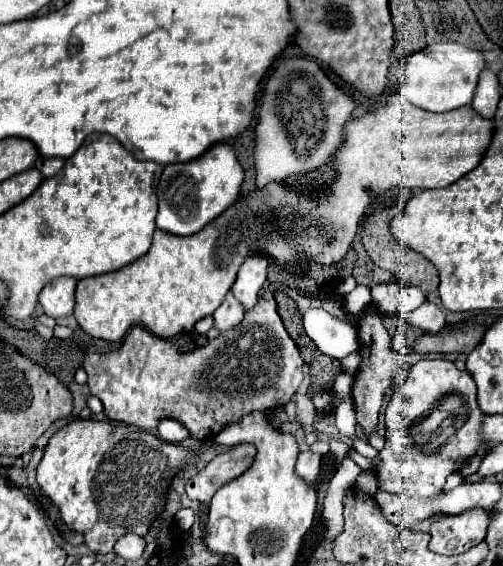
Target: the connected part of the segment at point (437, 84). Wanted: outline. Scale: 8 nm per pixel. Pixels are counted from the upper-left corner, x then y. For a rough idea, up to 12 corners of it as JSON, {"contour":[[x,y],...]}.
{"contour":[[458,42],[408,56],[398,92],[448,112],[472,102],[486,68]]}

